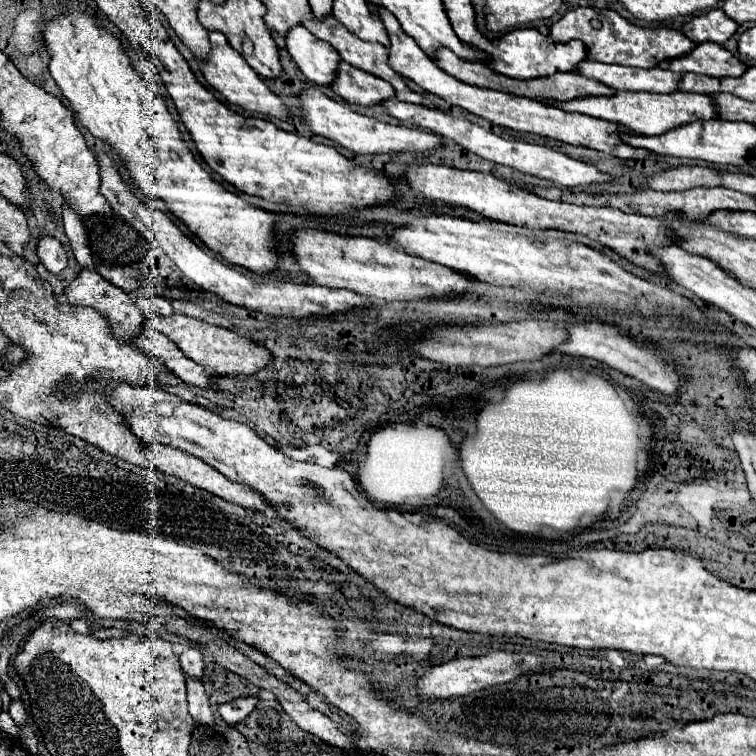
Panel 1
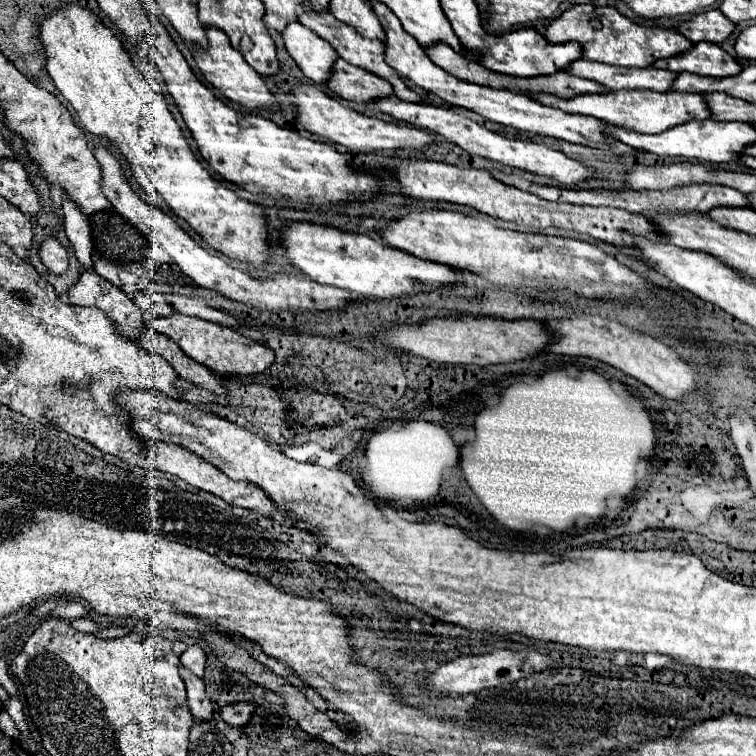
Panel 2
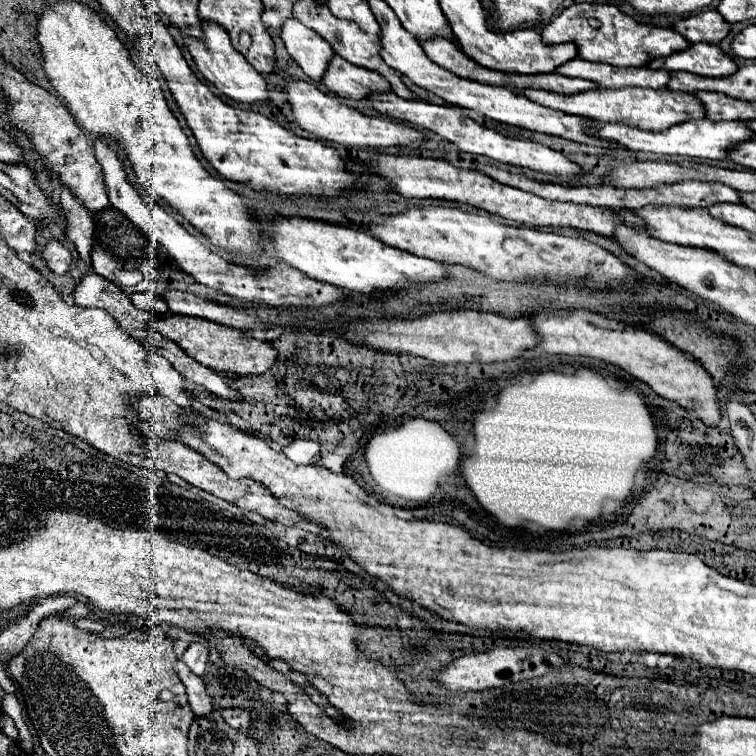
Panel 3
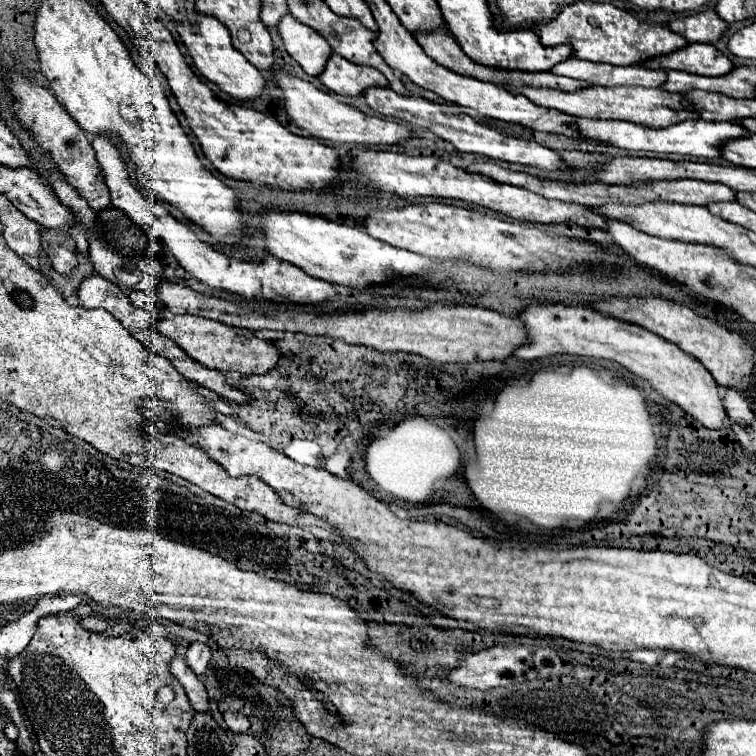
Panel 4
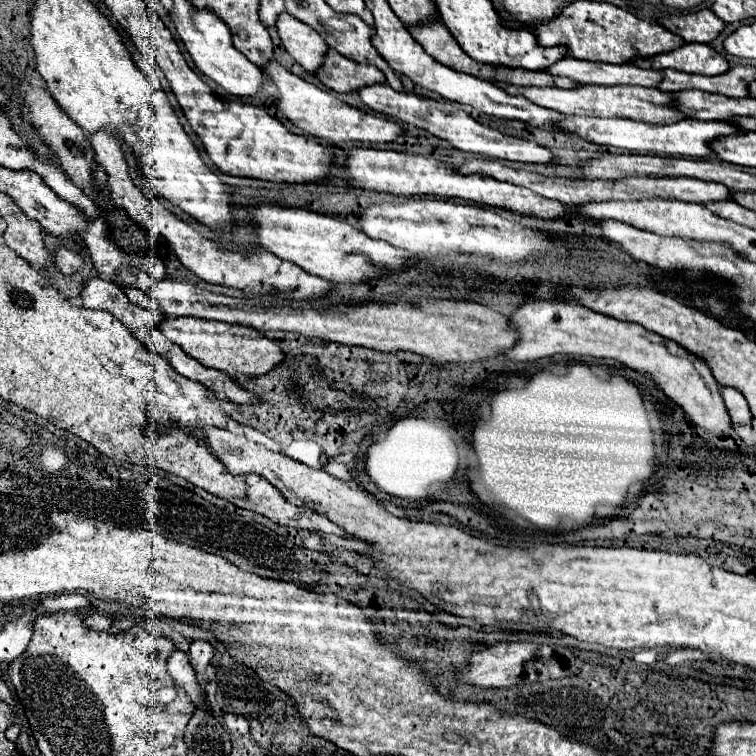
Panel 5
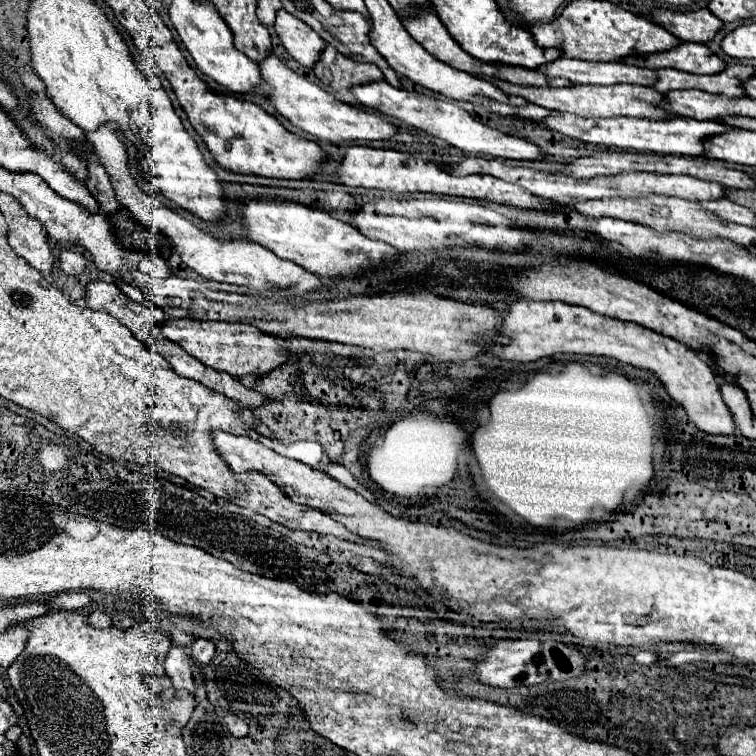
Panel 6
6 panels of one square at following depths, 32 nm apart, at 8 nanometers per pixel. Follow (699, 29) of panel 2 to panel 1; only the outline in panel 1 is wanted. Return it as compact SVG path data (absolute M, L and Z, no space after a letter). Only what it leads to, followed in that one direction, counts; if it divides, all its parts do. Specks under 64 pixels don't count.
M720 8L708 10L684 24L684 34L696 44L702 42L724 44L736 30L738 30L738 22L728 18Z

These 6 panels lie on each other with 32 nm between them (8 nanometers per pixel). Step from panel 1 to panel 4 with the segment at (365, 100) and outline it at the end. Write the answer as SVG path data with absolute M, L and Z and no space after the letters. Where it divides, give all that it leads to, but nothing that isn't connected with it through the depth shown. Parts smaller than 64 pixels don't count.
M336 54L330 56L324 72L320 74L320 82L328 90L332 90L340 96L360 96L360 92L364 92L364 88L388 86L388 80L384 80L384 76L378 70L374 70L370 66L352 64Z

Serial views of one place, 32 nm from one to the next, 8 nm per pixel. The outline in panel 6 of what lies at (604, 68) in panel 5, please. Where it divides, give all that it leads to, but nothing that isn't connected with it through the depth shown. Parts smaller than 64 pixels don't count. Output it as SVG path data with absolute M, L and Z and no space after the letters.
M560 58L540 68L546 76L562 76L574 84L640 84L652 86L656 72L648 68L630 66L624 62L586 62L574 58Z

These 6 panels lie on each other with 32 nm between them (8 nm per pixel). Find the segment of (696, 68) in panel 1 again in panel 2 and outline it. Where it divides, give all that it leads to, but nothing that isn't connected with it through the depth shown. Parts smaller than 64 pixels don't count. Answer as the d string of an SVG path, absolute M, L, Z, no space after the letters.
M712 42L694 44L692 50L672 56L668 60L660 60L660 62L656 62L656 66L668 68L676 74L692 72L692 74L714 76L714 78L734 76L734 74L740 74L740 70L742 70L740 62L734 56L730 56L718 44L712 44Z

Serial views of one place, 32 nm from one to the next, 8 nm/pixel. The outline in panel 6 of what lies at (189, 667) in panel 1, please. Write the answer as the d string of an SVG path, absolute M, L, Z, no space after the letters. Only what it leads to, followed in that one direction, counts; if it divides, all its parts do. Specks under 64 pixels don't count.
M194 640L192 644L192 660L198 664L198 666L206 666L214 656L214 642L212 640Z

